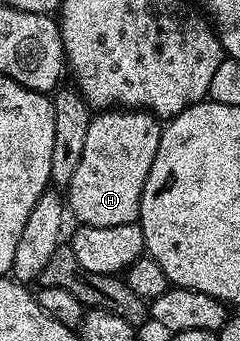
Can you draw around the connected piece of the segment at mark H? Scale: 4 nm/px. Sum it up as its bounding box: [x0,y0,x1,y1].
[68,108,164,228]

